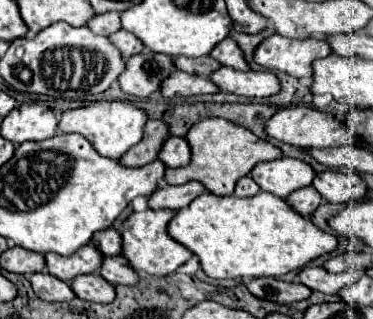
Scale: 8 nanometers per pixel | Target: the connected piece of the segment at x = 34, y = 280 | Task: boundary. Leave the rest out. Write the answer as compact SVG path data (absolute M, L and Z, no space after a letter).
M49 272L31 274L29 282L31 282L35 294L41 300L47 300L47 302L71 302L75 298L75 292L71 292L71 286L65 284L63 280L57 280L55 276L49 276Z

